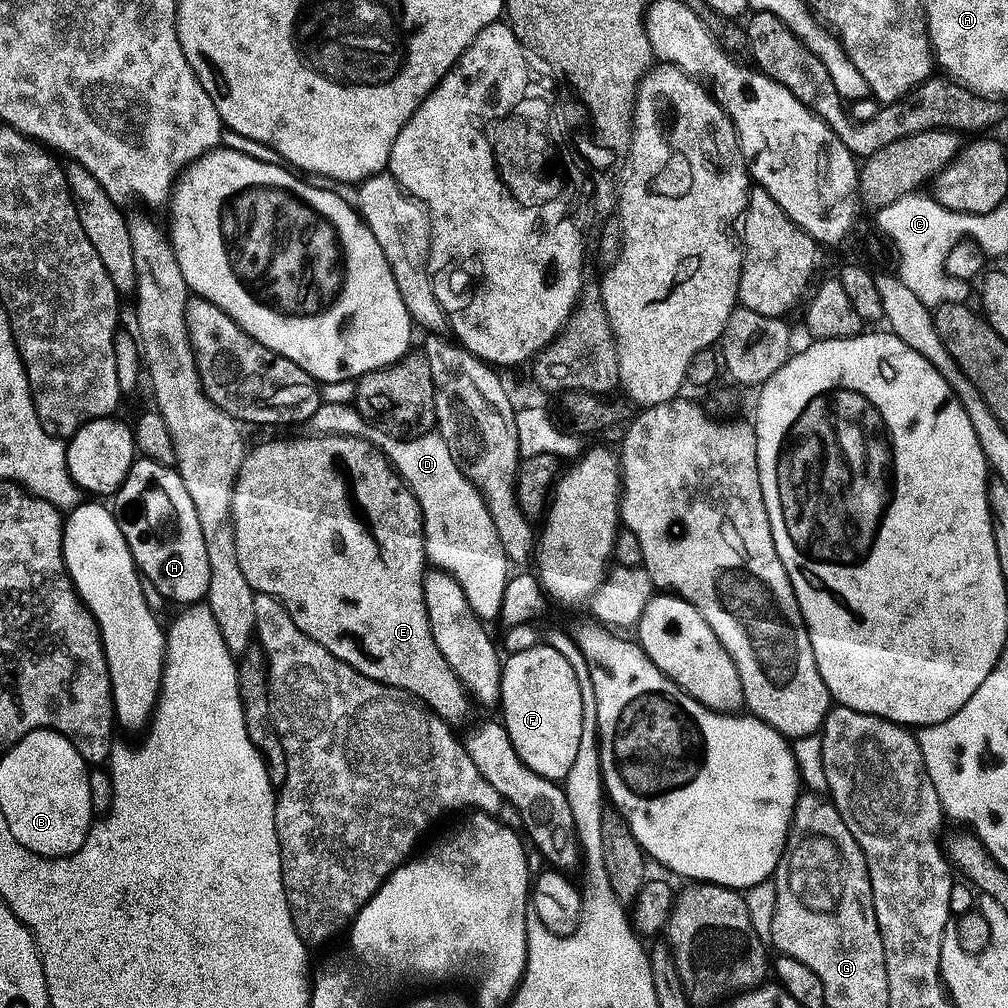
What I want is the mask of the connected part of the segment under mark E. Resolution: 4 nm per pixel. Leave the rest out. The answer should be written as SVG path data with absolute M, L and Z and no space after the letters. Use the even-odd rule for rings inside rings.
M304 434L297 435L295 438L286 438L285 440L272 440L269 444L260 444L251 449L249 451L248 456L244 459L244 464L240 468L240 476L236 480L236 488L234 490L234 496L232 498L232 525L234 526L234 530L236 531L236 545L238 546L238 562L242 566L242 574L246 574L246 582L250 582L250 586L254 589L256 593L261 596L272 596L278 601L280 605L282 605L285 610L288 611L290 614L290 618L294 622L294 626L298 626L298 630L302 630L302 634L306 634L306 638L310 638L314 642L318 642L318 646L326 646L326 650L330 650L330 654L334 654L334 658L338 658L342 662L346 662L346 666L350 666L354 670L358 670L358 674L366 674L366 678L370 678L374 682L382 682L386 686L390 686L391 688L397 688L398 690L402 690L403 692L408 692L411 696L415 696L417 700L420 701L421 704L426 705L427 708L431 712L436 713L436 715L441 716L443 720L447 720L449 722L455 722L455 720L464 720L468 716L468 704L470 705L470 693L467 688L464 687L464 683L458 679L458 677L454 674L454 670L450 670L450 662L446 662L446 658L442 658L442 650L438 650L438 642L434 642L434 634L430 630L430 618L428 617L428 606L426 604L426 598L424 597L424 581L426 579L425 573L420 573L423 570L425 564L425 536L424 536L424 516L420 511L420 504L415 499L408 499L403 500L400 497L400 492L396 489L396 482L398 483L397 477L394 475L393 469L389 467L386 463L385 457L383 455L380 456L378 453L375 452L374 449L371 448L370 445L367 444L368 440L358 437L358 436L348 436L348 435L330 435L330 442L332 444L340 444L340 450L346 450L346 452L352 452L354 454L354 460L358 460L358 462L354 462L354 466L358 468L356 470L356 476L358 476L358 501L356 498L352 498L352 494L350 492L340 492L340 488L336 488L336 490L332 490L330 492L330 486L328 484L312 484L312 482L308 482L310 486L320 486L316 492L310 492L310 490L302 490L300 488L300 482L296 484L294 482L294 470L292 470L292 450L296 450L294 446L302 446L298 442L304 442ZM382 502L386 502L388 504L388 512L390 512L390 519L387 521L389 525L396 526L397 528L394 532L394 536L398 539L400 545L404 551L400 550L387 550L386 548L386 532L384 529L385 527L378 526L375 523L372 523L372 514L370 514L370 510L368 510L368 504L382 504Z

